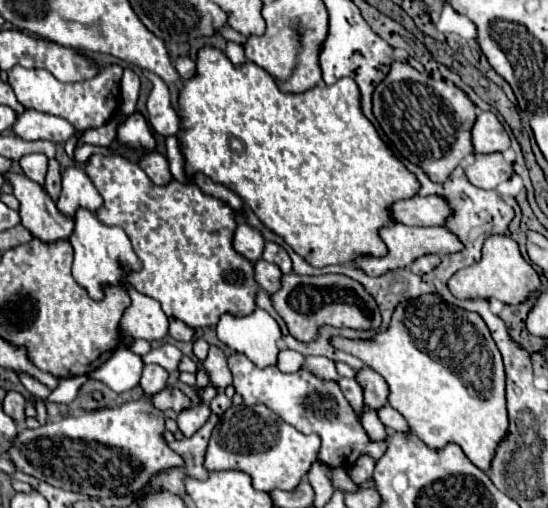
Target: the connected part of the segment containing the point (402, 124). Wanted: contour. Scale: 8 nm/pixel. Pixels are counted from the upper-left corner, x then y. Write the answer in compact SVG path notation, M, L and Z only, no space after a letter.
M395 61L389 75L373 93L373 113L399 153L419 165L431 181L443 183L449 173L473 153L471 129L475 121L475 105L451 81L435 81L427 73L419 73L407 63Z

